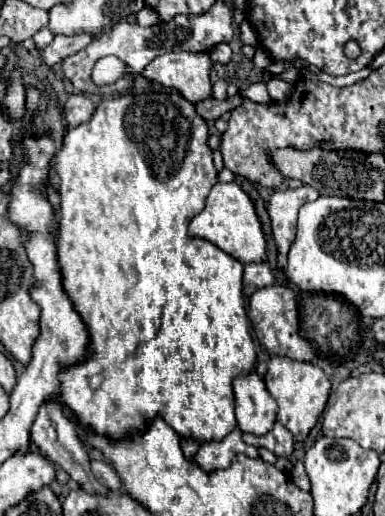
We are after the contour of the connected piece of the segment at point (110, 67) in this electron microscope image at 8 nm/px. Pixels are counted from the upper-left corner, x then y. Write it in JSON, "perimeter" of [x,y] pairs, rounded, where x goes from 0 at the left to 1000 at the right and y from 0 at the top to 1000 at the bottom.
{"perimeter":[[[273,109],[262,116],[252,116],[247,132],[242,132],[242,155],[247,163],[294,163],[299,155],[309,155],[309,147],[330,143],[330,128],[304,112],[304,109]]]}

